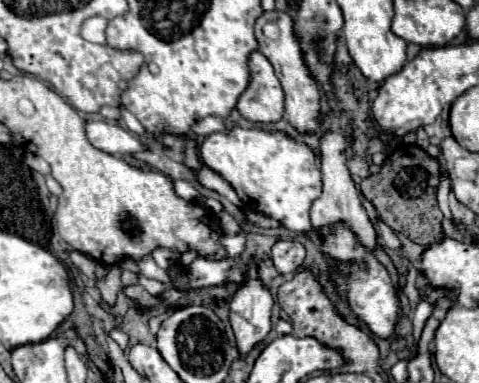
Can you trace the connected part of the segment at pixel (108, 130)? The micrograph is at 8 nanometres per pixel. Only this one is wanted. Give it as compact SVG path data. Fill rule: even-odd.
M104 120L86 122L86 136L98 150L104 150L116 156L144 150L144 144L134 134Z

